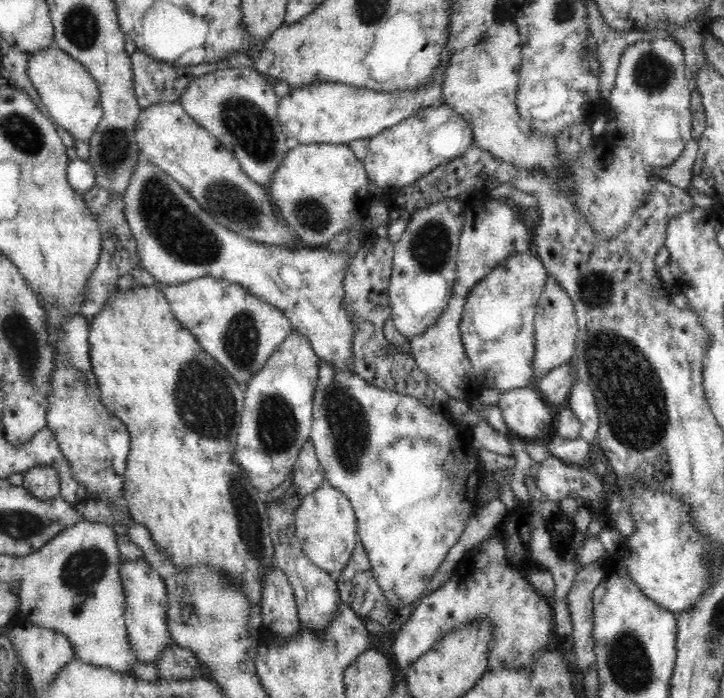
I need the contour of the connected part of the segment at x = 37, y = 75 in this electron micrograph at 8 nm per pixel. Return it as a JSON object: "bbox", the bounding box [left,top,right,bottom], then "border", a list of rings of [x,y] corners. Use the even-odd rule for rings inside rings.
{"bbox":[28,48,102,142],"border":[[[46,48],[29,55],[28,77],[41,97],[48,117],[61,129],[70,133],[76,141],[88,142],[102,120],[101,92],[94,77],[81,61],[74,60],[60,48]]]}

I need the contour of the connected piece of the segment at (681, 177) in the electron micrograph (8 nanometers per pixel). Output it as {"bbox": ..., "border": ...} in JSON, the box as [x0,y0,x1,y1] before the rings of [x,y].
{"bbox":[654,138,699,190],"border":[[[692,138],[684,145],[682,154],[673,162],[671,166],[655,166],[654,172],[661,179],[668,181],[670,185],[686,190],[691,185],[693,177],[693,164],[697,157],[699,140]]]}

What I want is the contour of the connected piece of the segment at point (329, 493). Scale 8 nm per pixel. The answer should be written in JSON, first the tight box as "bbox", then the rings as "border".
{"bbox":[295,480,358,575],"border":[[[328,480],[312,494],[302,498],[295,512],[295,535],[302,550],[318,568],[333,575],[339,574],[350,560],[358,540],[358,519],[348,497],[335,489]]]}

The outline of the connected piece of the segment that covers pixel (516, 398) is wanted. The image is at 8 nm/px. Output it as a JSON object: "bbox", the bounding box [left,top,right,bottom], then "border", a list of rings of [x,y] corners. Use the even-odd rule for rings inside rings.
{"bbox":[498,387,557,445],"border":[[[534,387],[501,393],[498,406],[510,433],[518,439],[547,445],[556,435],[557,411]]]}

